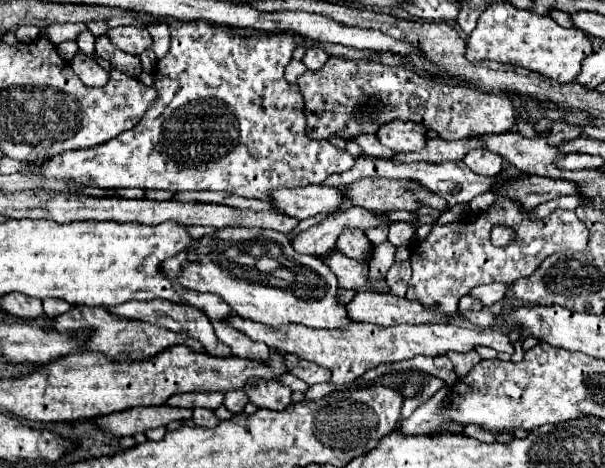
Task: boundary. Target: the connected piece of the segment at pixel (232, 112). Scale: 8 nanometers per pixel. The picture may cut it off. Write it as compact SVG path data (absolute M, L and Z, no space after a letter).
M171 22L169 24L169 32L171 32L171 50L165 58L161 58L157 62L157 70L153 72L155 76L155 90L157 90L157 98L151 104L151 108L147 110L147 114L139 120L139 126L119 134L113 138L111 142L105 142L103 146L95 146L91 150L71 150L67 154L57 154L53 156L41 170L29 170L23 168L21 172L29 172L29 174L45 174L45 176L55 176L55 178L63 178L63 180L75 180L77 184L85 184L85 186L101 186L101 188L157 188L157 190L173 190L173 192L185 192L185 190L223 190L229 194L237 194L243 198L257 198L257 200L269 200L269 192L273 188L293 188L293 186L307 186L307 184L321 184L327 176L335 174L335 172L345 172L353 166L353 158L333 146L327 140L311 140L305 134L305 114L303 114L303 98L299 94L299 88L293 84L289 86L283 78L283 70L285 66L291 62L291 54L295 48L295 40L291 34L285 32L275 32L269 34L267 38L241 38L235 36L233 32L211 24L211 22Z

